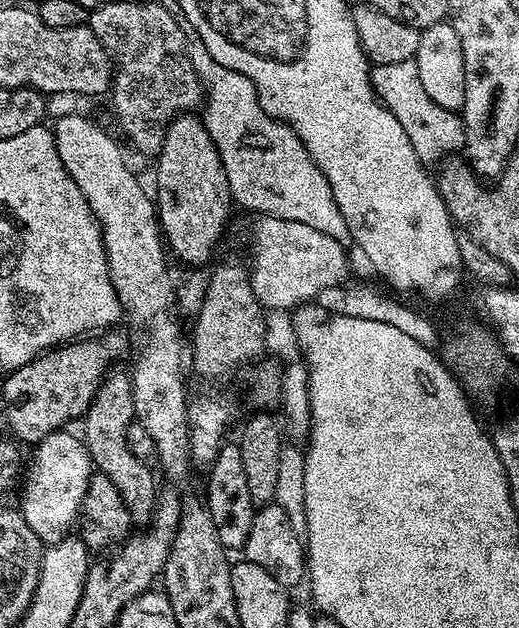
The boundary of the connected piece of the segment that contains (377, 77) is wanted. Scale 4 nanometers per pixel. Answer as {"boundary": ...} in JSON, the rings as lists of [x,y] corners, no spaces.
{"boundary":[[[416,60],[378,65],[372,70],[371,76],[373,89],[385,107],[396,115],[399,123],[403,123],[403,131],[409,133],[417,157],[422,163],[437,160],[440,162],[446,155],[464,146],[465,122],[454,110],[444,109],[439,103],[435,103],[435,99],[431,99],[431,95],[427,95],[423,83],[419,81],[419,67]]]}

